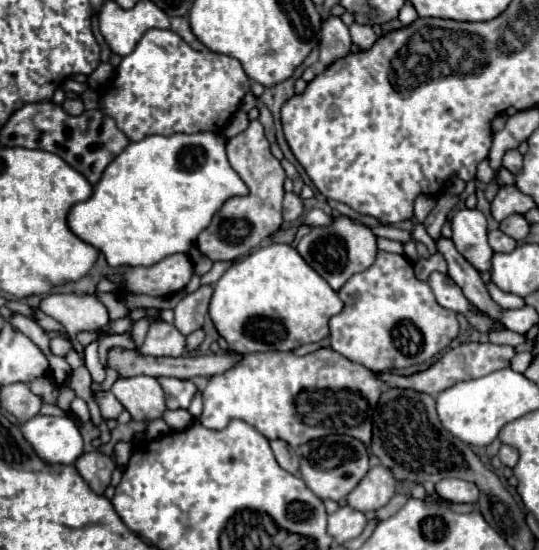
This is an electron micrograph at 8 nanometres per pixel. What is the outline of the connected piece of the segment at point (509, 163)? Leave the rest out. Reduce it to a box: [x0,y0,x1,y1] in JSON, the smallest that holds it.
[502,150,522,174]

